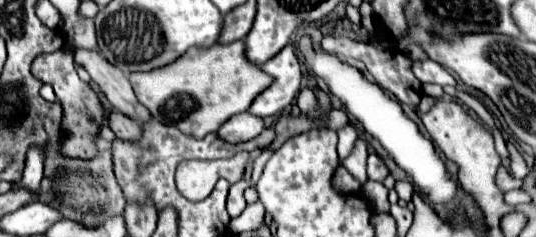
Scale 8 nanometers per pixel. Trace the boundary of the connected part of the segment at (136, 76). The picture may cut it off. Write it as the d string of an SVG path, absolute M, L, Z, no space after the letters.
M243 42L213 44L211 48L189 48L183 56L163 68L149 72L133 72L131 86L137 100L151 116L167 126L179 128L187 136L203 138L235 114L245 112L257 94L261 94L273 78L245 58Z

